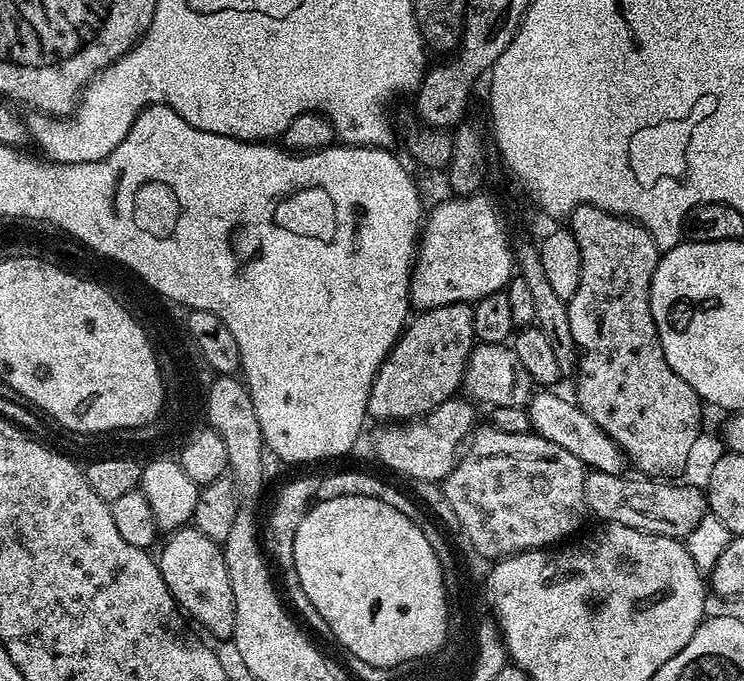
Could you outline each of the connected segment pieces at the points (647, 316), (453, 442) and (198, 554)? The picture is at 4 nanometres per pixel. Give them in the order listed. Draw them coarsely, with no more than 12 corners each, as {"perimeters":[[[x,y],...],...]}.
{"perimeters":[[[583,204],[566,301],[574,399],[631,467],[671,477],[702,401],[650,310],[662,253]],[[442,402],[388,422],[376,456],[409,481],[442,482],[477,427],[477,405]],[[191,526],[158,555],[173,600],[210,635],[231,637],[223,547]]]}

